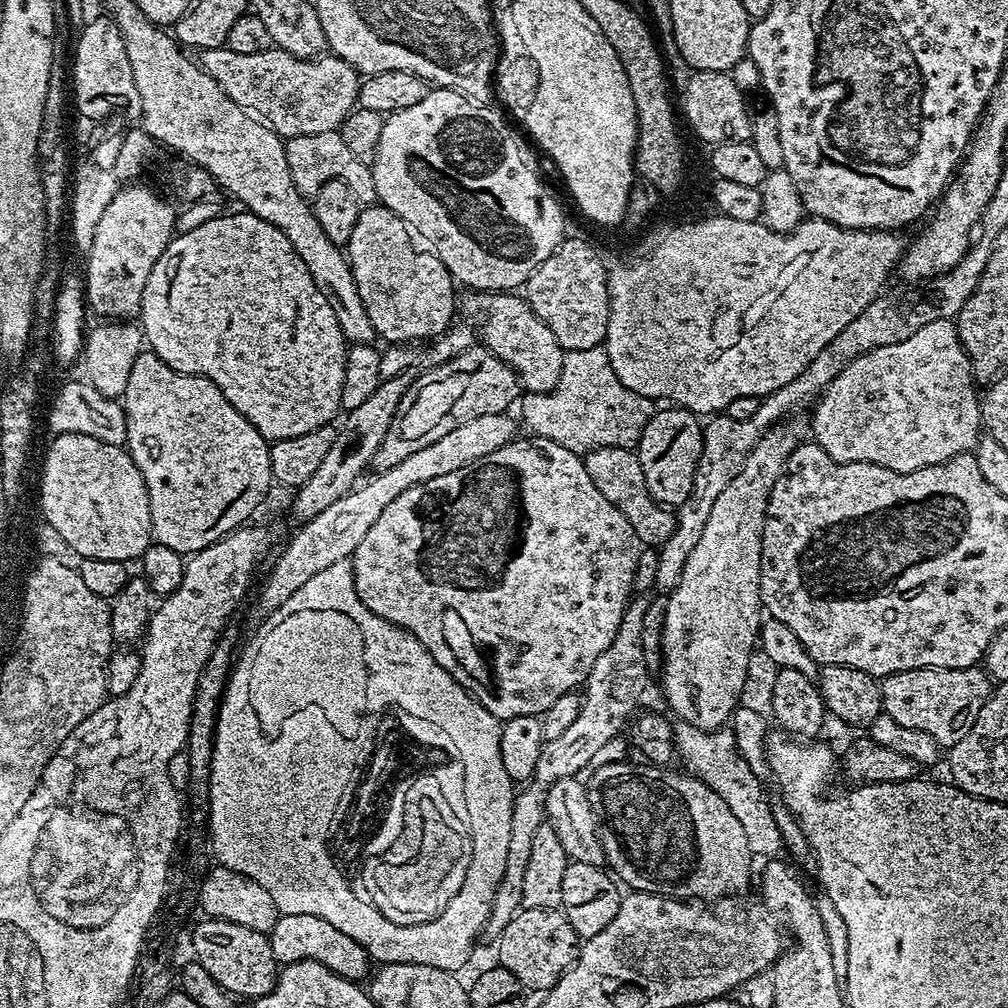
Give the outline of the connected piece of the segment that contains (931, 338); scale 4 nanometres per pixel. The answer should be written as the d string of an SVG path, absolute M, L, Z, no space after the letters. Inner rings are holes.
M935 320L934 322L926 322L918 330L914 330L914 334L910 334L906 338L902 338L902 342L894 342L890 346L878 346L874 350L870 350L866 354L862 354L858 358L854 358L854 362L850 362L850 366L846 366L846 370L842 370L830 381L828 387L824 390L824 395L819 400L815 401L814 409L816 413L812 416L812 428L810 424L810 432L814 435L814 442L818 446L822 446L822 450L826 450L826 454L830 454L830 458L834 458L838 462L870 462L871 464L877 464L878 466L886 466L886 470L894 470L895 472L913 472L914 470L922 470L926 466L931 464L941 464L946 462L950 458L954 458L959 452L972 452L976 447L977 440L982 435L982 425L980 422L980 396L978 395L978 385L972 374L972 360L966 354L966 350L962 346L962 342L958 338L956 333L956 325L952 320Z

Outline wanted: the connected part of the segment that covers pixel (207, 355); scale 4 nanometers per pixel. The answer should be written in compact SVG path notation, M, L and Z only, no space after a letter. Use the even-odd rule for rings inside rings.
M239 211L232 212L229 216L228 213L221 214L210 222L202 222L202 226L195 230L173 235L166 250L162 250L158 262L154 262L150 278L146 278L146 290L142 294L138 324L143 329L143 339L147 347L158 358L162 358L166 366L182 374L201 376L214 382L214 386L218 386L218 390L226 394L226 402L230 402L230 406L234 406L234 410L238 410L242 418L251 422L265 440L271 442L282 438L298 438L298 434L310 434L310 430L318 430L337 419L341 411L342 377L346 374L349 345L342 334L342 326L338 326L338 318L334 318L334 310L330 310L330 302L326 302L322 290L314 286L314 278L310 278L310 270L306 270L306 262L298 258L298 250L294 250L290 238L286 238L286 234L278 230L278 226L258 218L254 213Z

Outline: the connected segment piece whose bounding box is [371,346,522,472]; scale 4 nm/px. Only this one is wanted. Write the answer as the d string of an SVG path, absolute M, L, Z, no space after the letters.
M483 346L471 348L469 352L463 352L458 358L422 373L410 386L410 390L402 394L402 402L398 402L398 410L390 422L390 428L386 430L386 438L378 446L372 458L371 467L376 472L390 470L390 466L398 466L402 458L410 458L410 454L422 450L422 446L430 446L430 442L438 442L438 438L450 434L450 430L456 429L457 426L462 426L462 422L470 422L482 414L508 412L511 404L513 407L517 403L521 392L520 380L516 372L510 366L506 366L502 358L498 358L490 349Z

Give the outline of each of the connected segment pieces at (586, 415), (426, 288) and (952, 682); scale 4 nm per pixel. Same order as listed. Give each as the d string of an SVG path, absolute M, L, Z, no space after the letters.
M603 345L565 353L562 374L551 391L523 393L519 408L529 431L558 442L579 456L598 447L637 445L646 422L656 411L655 403L648 396L622 384Z
M377 202L361 207L358 222L354 222L354 234L350 234L346 245L348 262L352 265L354 282L358 286L358 298L362 298L362 306L366 306L366 314L377 337L388 344L407 344L416 340L424 342L431 337L441 336L453 323L452 315L458 312L458 288L451 274L435 252L419 252L415 243L417 241L404 220Z
M983 667L974 668L919 668L902 670L880 680L883 715L894 718L910 730L922 730L930 734L941 749L953 748L974 726L978 710L988 701L994 691L994 681Z

